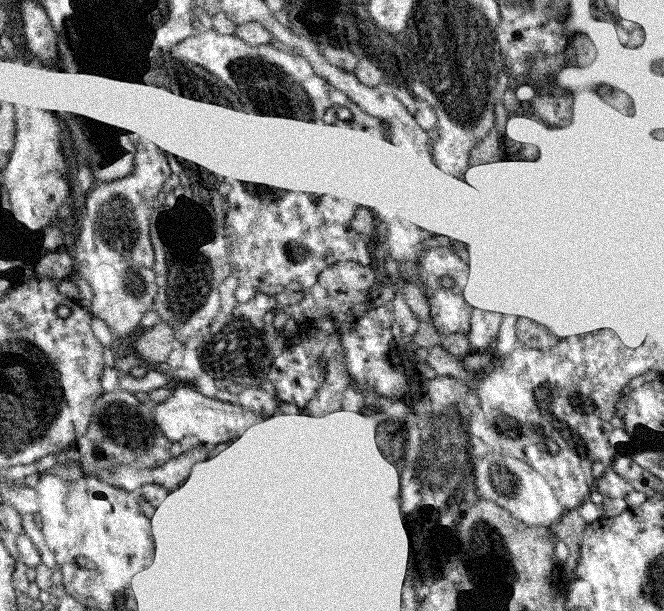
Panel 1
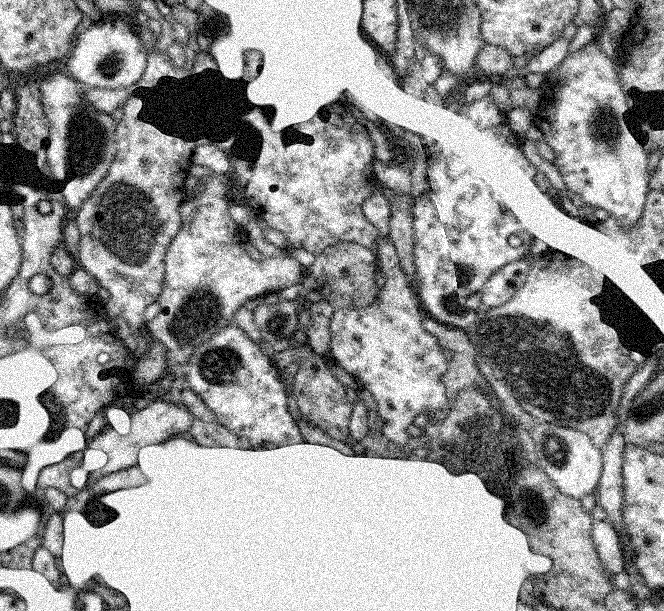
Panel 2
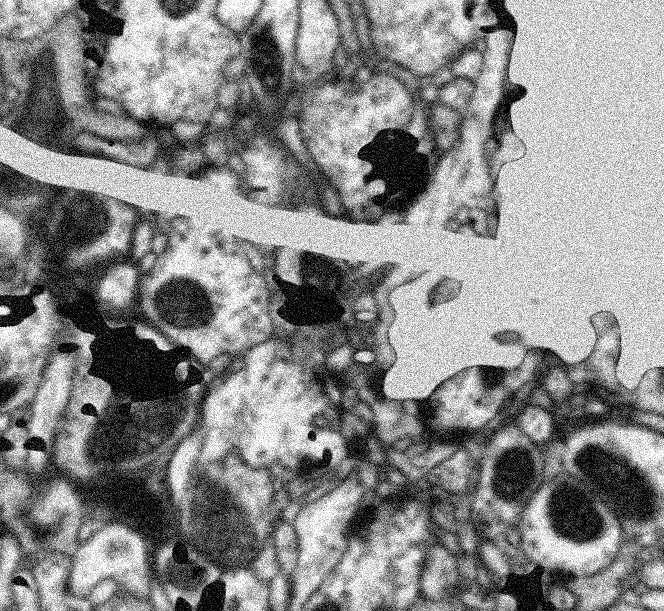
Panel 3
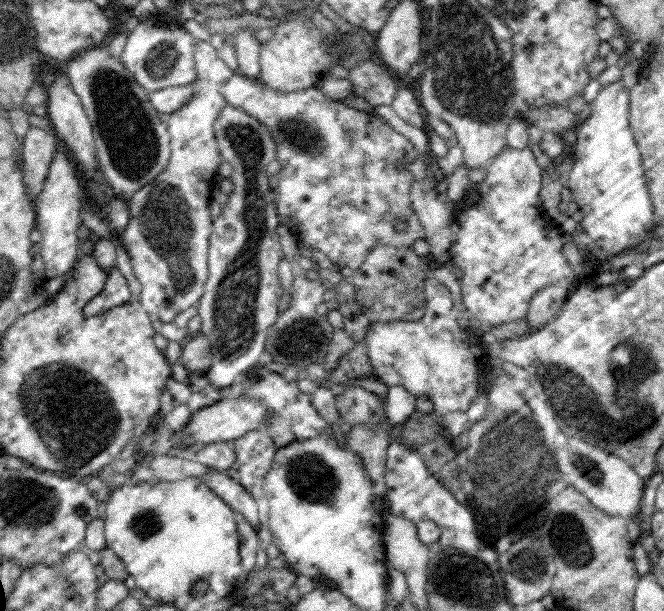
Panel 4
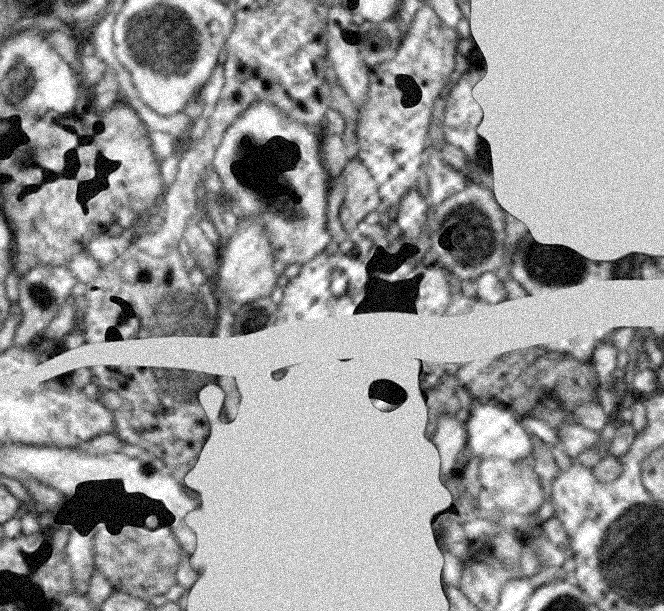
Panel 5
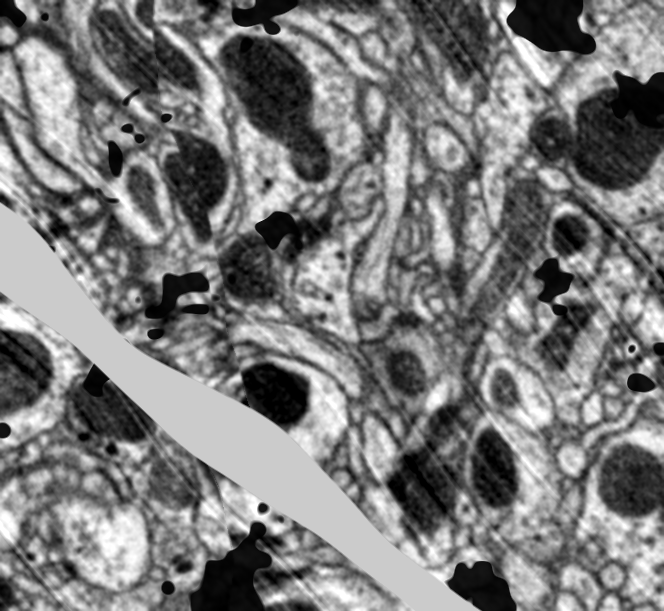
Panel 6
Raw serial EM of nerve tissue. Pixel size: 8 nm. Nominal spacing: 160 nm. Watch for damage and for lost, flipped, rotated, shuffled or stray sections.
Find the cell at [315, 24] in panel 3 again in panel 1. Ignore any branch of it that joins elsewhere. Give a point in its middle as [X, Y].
[392, 7]

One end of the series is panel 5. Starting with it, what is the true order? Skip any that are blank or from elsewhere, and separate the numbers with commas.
5, 6, 1, 4, 2, 3

